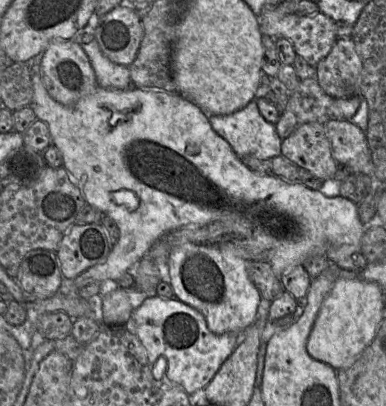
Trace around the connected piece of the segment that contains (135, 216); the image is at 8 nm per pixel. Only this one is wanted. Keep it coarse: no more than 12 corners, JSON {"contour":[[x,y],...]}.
{"contour":[[31,67],[30,107],[120,232],[76,281],[220,224],[279,278],[360,246],[340,195],[253,171],[180,94]]}

